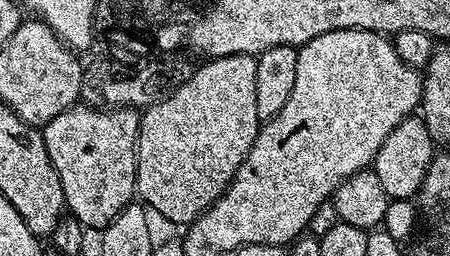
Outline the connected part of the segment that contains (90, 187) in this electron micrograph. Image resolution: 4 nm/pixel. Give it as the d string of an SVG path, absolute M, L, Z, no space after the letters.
M72 106L57 118L42 125L45 150L49 150L49 162L57 170L57 178L63 187L63 203L66 211L74 216L84 229L102 230L121 210L136 199L135 191L135 147L139 141L140 113L134 108L112 108L110 106Z

